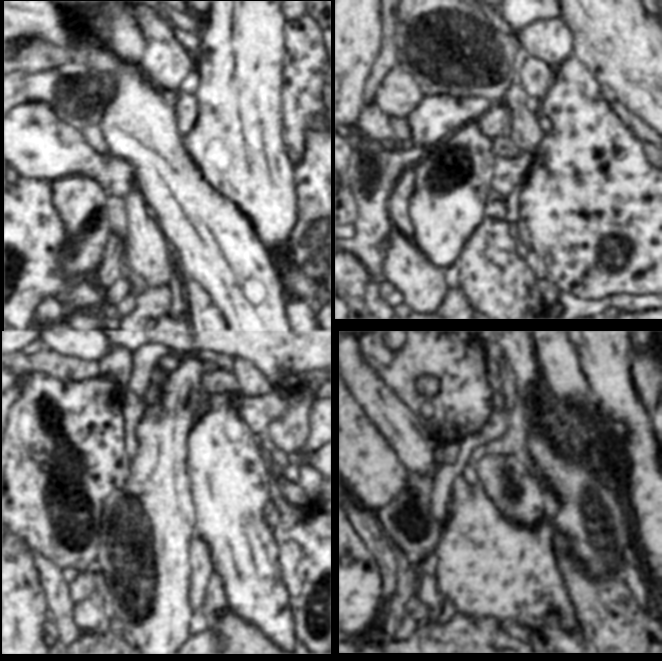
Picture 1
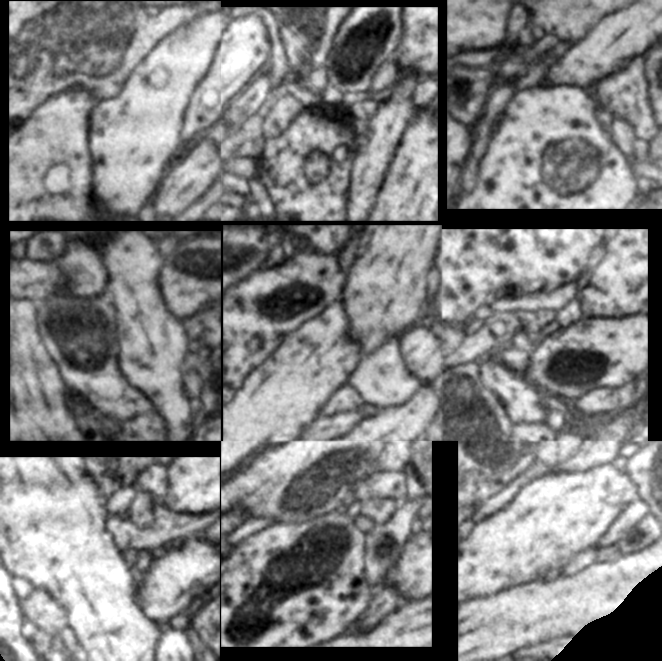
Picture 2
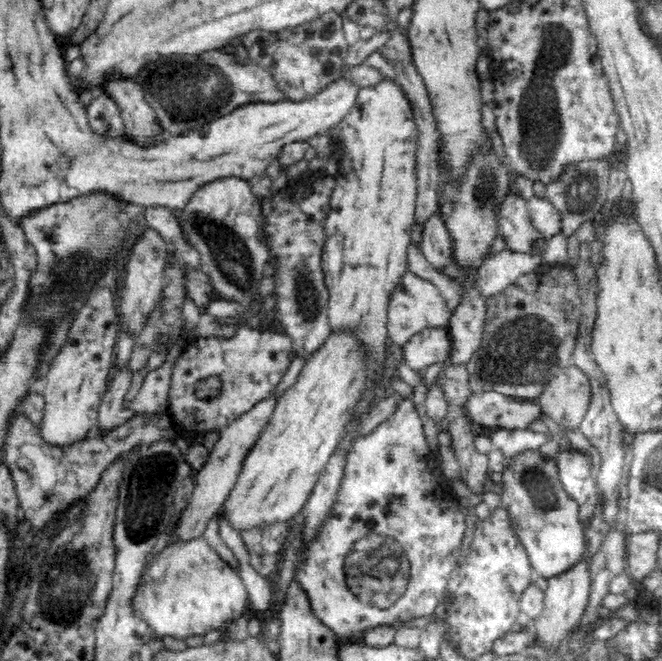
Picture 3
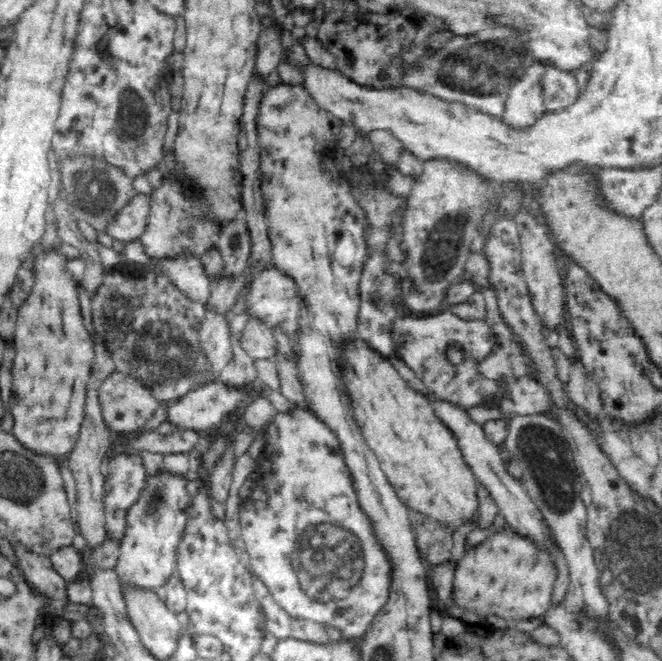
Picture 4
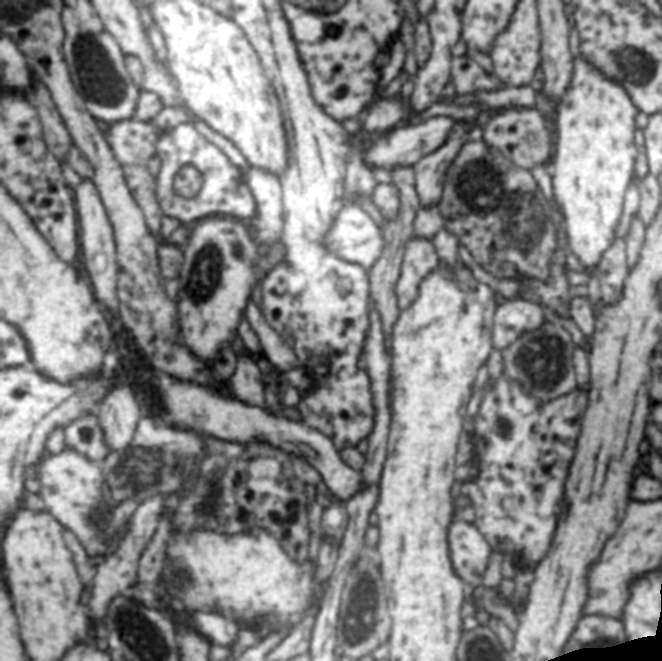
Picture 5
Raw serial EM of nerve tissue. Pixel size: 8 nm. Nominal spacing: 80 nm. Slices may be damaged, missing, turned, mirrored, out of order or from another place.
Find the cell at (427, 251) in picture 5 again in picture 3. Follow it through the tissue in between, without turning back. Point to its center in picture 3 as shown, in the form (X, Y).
(434, 244)

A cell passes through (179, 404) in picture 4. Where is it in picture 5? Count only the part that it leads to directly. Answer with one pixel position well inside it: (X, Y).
(406, 145)

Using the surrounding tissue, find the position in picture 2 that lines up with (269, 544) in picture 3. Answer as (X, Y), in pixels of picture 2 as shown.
(483, 95)

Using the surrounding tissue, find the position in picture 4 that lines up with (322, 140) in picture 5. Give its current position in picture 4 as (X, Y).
(321, 397)

